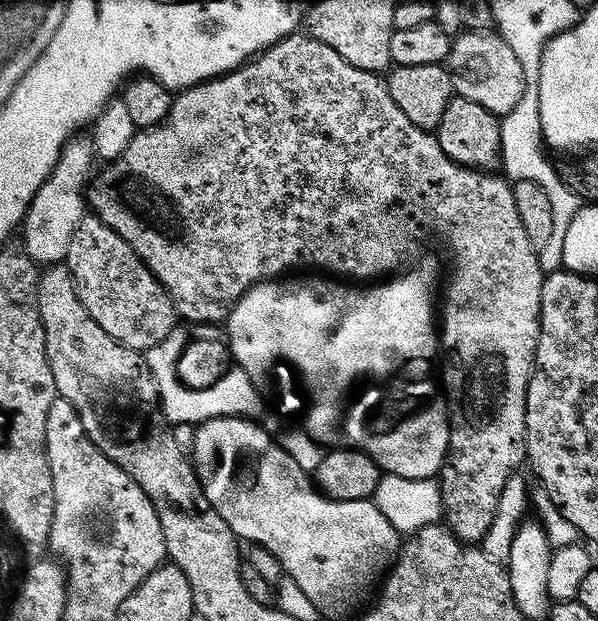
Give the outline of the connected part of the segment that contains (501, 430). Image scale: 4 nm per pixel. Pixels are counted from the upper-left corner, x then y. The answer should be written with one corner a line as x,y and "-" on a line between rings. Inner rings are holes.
307,34
283,36
277,44
271,44
263,52
251,57
247,64
241,64
240,67
235,68
233,72
227,72
224,76
213,76
211,80
203,80
201,84
195,84
189,88
177,91
172,101
170,114
166,114
164,121
161,124
156,124
153,128
141,128
135,132
132,135
130,146
126,146
124,155
111,161
107,166
104,166
100,173
98,172
95,173
94,179
86,192
86,200
90,205
91,211
99,216
102,222
106,222
106,226
110,226
118,234
122,234
122,238
126,238
126,242
130,242
130,246
139,254
140,259
143,260
148,268
152,269
152,273
160,279
165,290
172,295
172,301
176,303
177,313
183,319
185,316
186,319
193,320
196,324
212,324
215,320
220,320
220,322
227,321
232,307
244,297
244,293
249,292
254,285
259,284
262,280
283,277
287,273
284,271
287,268
294,267
299,260
304,264
313,264
316,268
325,268
328,271
325,273
331,274
336,278
351,278
356,282
372,282
377,278
387,277
389,274
403,269
409,263
407,260
416,252
416,240
424,240
427,236
433,236
438,243
445,244
448,247
448,256
452,259
453,272
449,274
448,281
445,284
443,281
442,284
442,292
444,288
444,308
442,304
442,315
438,320
438,348
442,353
442,391
448,406
448,452
444,456
444,465
438,473
442,506
444,507
442,520
446,527
462,543
476,546
483,541
486,530
490,530
490,522
494,522
494,514
498,510
498,498
502,494
503,486
506,485
509,478
517,475
519,468
516,467
520,463
523,465
526,460
526,449
524,446
524,435
526,434
526,390
532,377
532,367
536,361
536,347
538,346
538,334
540,333
542,282
546,275
540,265
538,250
534,246
530,246
530,238
526,238
526,230
522,227
522,218
518,218
518,209
514,206
512,184
503,175
493,174
492,172
480,172
476,168
467,168
450,158
446,158
442,146
438,146
435,135
422,130
418,126
414,126
414,122
410,122
410,118
406,118
406,114
402,114
402,109
394,103
394,98
390,98
390,90
387,83
377,73
367,72
350,62
346,62
346,58
342,58
342,54
338,54
338,50
330,50
330,46
326,46
326,42
318,42
313,36

